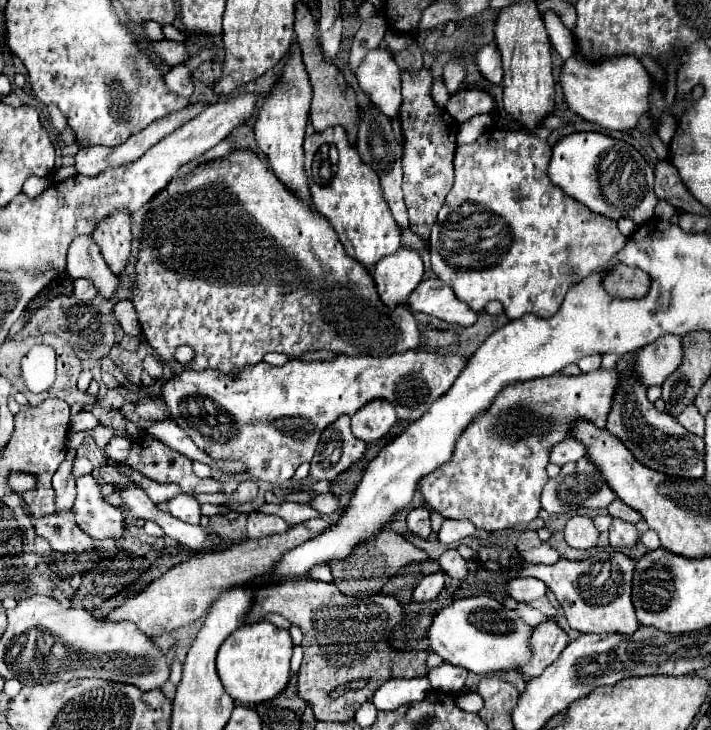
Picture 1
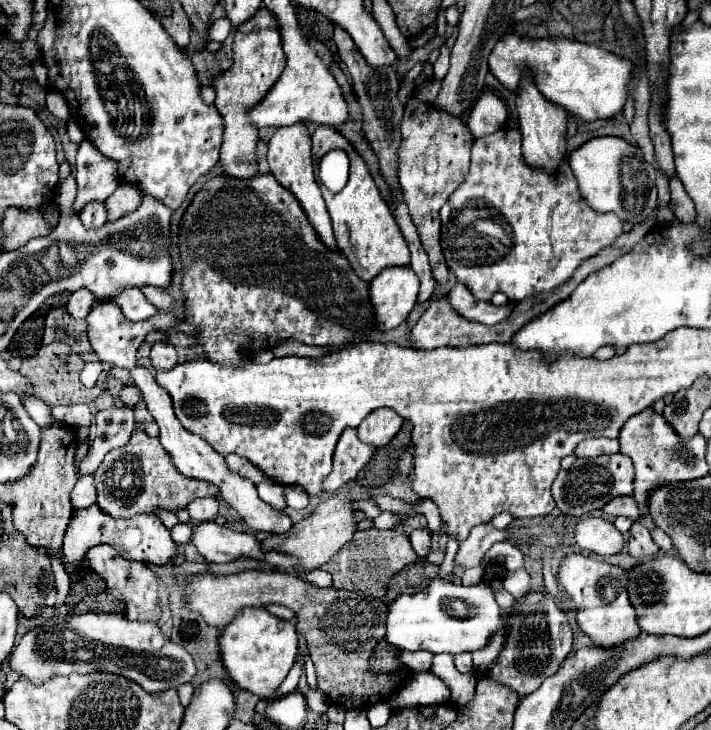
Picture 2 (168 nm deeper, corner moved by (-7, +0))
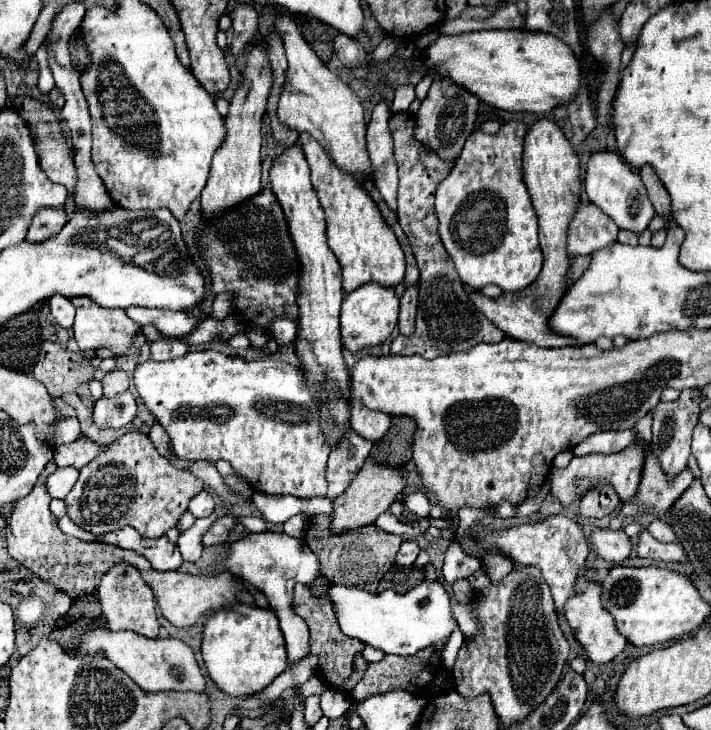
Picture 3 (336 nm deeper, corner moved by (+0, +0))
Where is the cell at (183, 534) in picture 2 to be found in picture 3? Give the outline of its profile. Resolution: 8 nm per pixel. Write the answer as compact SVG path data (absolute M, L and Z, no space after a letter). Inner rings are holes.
M217 510L209 516L209 518L197 518L195 524L193 524L189 530L183 530L183 532L179 534L177 546L179 546L179 552L181 552L183 560L187 560L187 562L195 562L195 560L201 556L201 550L203 550L201 538L203 538L203 534L207 532L207 528L209 528L217 518L223 516L224 511Z

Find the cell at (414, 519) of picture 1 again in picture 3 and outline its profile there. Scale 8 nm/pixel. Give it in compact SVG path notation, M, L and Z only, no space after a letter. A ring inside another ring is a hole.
M405 540L397 552L395 564L397 566L413 566L417 554L419 554L419 544L415 540Z

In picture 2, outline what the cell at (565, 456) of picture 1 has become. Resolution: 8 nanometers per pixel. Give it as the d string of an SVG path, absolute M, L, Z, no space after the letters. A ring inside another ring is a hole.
M588 438L588 440L582 440L576 448L578 458L596 458L596 456L614 454L614 452L620 452L620 444L618 440L610 440L610 438Z

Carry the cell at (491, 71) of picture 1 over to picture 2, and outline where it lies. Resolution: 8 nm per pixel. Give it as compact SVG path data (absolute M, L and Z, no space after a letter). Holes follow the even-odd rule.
M506 34L498 40L488 56L488 70L512 92L520 88L520 80L524 72L528 72L548 102L558 104L568 114L588 122L612 118L622 112L632 76L632 64L628 60L610 54L600 46L570 38L526 38L518 34Z

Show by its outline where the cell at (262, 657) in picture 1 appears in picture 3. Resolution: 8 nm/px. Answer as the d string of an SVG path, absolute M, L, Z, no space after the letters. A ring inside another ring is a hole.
M233 604L229 608L223 608L211 614L203 628L203 648L201 650L203 650L203 660L205 660L209 676L225 694L231 694L231 696L253 696L255 692L269 686L273 678L279 676L287 668L287 662L289 662L285 638L279 628L277 614L267 608L253 608L247 604Z

